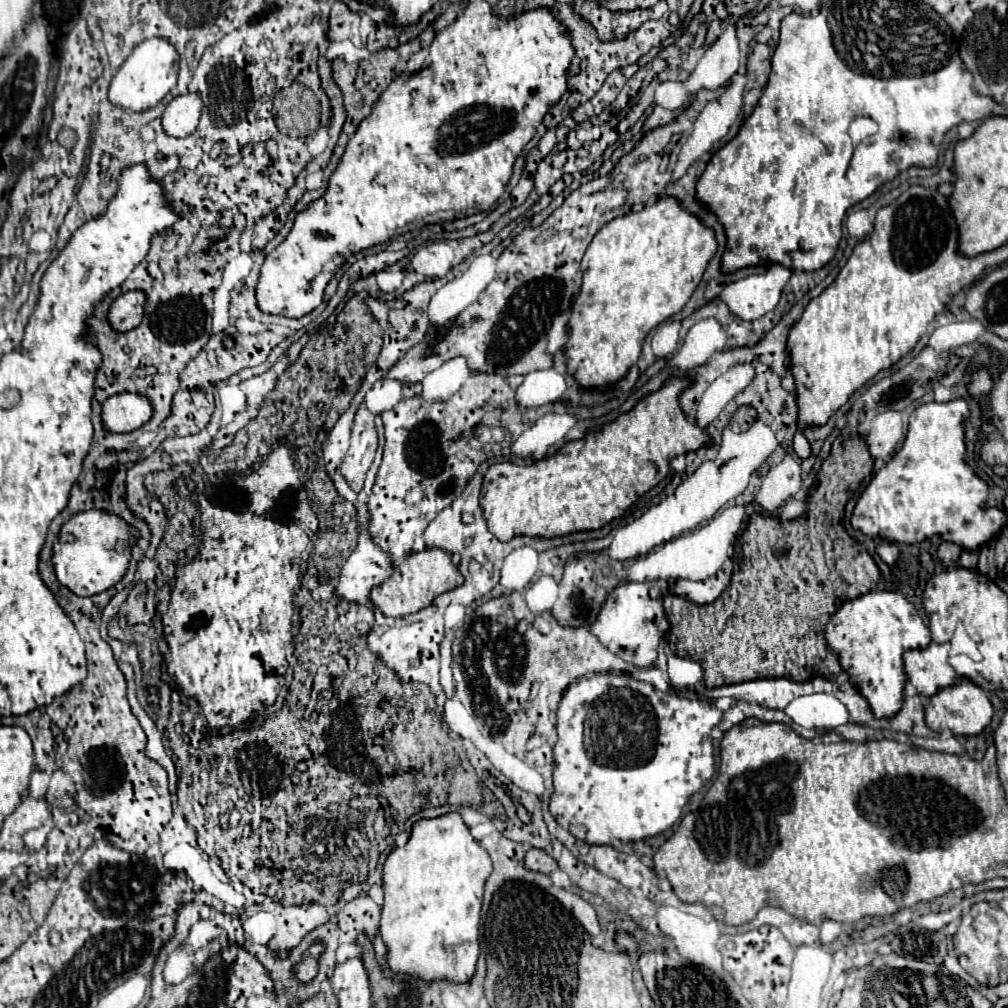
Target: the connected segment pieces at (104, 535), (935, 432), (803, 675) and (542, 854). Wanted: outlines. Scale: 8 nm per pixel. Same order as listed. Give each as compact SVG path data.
M92 509L92 511L82 511L70 517L70 521L62 525L58 539L54 541L52 565L60 585L68 587L72 593L80 597L90 597L116 585L126 573L130 553L116 553L112 551L112 547L118 541L124 541L130 537L132 533L128 525L120 517L110 515L106 511Z
M954 399L948 403L924 403L910 415L908 435L902 449L872 477L870 485L862 491L854 513L852 527L870 535L882 537L892 543L920 543L932 535L942 535L944 541L958 543L962 549L976 551L992 537L998 537L1000 529L1006 525L1006 513L1000 509L984 509L982 501L988 495L988 485L976 477L970 465L964 463L964 421L968 419L968 403L964 399Z
M842 437L836 439L832 453L824 459L816 481L810 488L807 510L800 519L782 522L780 519L754 513L734 545L732 583L710 605L696 605L678 595L664 597L666 617L670 621L670 649L680 657L700 661L706 687L720 687L764 677L788 677L806 681L812 677L830 677L832 681L842 671L836 655L828 653L824 637L826 623L832 613L846 602L876 587L880 570L864 545L854 541L843 524L843 512L854 489L872 473L872 465L838 465L842 455Z
M534 847L528 849L524 863L526 863L528 869L540 871L540 873L546 873L546 875L550 875L554 869L558 869L558 863L554 861L554 857L550 857L544 849L534 849Z

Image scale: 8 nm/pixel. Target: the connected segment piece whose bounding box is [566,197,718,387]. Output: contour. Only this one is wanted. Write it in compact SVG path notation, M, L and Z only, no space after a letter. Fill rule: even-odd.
M662 197L654 205L644 207L642 211L630 211L606 223L596 233L582 259L584 281L580 295L574 301L572 317L568 323L568 373L572 373L582 387L604 387L622 379L628 369L638 361L646 333L686 305L716 249L718 243L714 231L706 227L696 215L684 211L680 201L674 197Z

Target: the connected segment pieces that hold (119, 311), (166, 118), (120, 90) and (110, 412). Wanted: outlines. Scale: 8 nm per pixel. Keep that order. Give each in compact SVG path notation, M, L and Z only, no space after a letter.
M128 291L114 299L114 303L108 309L108 323L116 333L128 333L130 329L138 327L144 313L144 293L140 291Z
M196 93L178 95L172 103L166 105L162 115L162 127L170 137L188 137L200 119L202 99Z
M146 39L142 41L130 57L122 63L122 67L112 77L110 89L108 89L108 101L112 105L118 105L122 109L130 111L146 111L158 105L166 93L170 93L176 87L178 77L178 53L166 39Z
M118 393L102 403L102 423L110 433L130 433L142 427L152 415L146 397L134 393Z

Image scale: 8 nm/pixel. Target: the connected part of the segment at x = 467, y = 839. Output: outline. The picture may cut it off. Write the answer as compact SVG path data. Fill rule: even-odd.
M450 811L432 819L418 819L412 825L410 839L404 847L396 847L384 865L384 907L380 933L388 947L388 965L396 973L410 973L426 981L450 979L464 983L474 975L476 959L480 953L480 907L482 893L488 875L492 873L492 861L486 849L470 835L460 813Z

